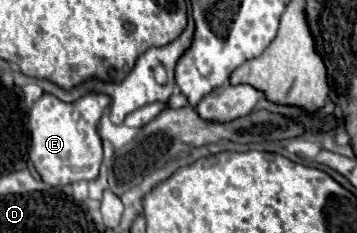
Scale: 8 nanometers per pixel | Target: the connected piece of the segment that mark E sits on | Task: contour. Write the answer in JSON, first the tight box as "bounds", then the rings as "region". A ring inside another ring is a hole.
{"bounds":[29,93,109,187],"region":[[[43,93],[39,101],[31,107],[31,151],[29,159],[51,187],[71,185],[77,181],[93,181],[99,177],[99,167],[103,161],[103,145],[99,135],[99,119],[109,109],[109,95],[87,93],[73,103],[63,103],[51,93]]]}

